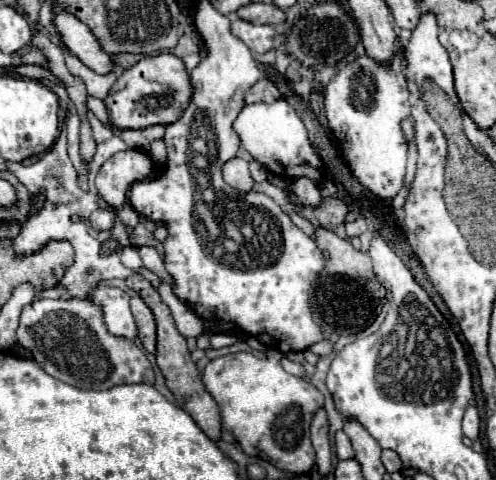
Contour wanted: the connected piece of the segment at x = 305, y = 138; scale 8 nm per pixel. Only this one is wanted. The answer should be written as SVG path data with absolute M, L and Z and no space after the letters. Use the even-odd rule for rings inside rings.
M278 98L270 104L244 106L238 118L234 120L234 130L238 132L242 146L250 152L250 156L262 166L266 166L270 172L290 180L306 176L314 184L320 184L322 178L320 154L314 148L302 120L284 98Z

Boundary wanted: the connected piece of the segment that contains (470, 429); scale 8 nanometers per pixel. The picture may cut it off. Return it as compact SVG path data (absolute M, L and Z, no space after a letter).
M468 406L466 412L464 412L464 420L462 420L462 432L464 436L468 436L470 440L476 440L478 434L480 434L480 416L478 416L478 410L476 406Z

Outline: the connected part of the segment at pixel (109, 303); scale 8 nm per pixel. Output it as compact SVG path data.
M102 286L98 290L98 304L104 312L104 324L114 336L136 338L136 324L130 312L130 296L114 286Z

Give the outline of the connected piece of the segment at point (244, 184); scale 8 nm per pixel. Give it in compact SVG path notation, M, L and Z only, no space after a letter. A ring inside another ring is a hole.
M232 158L224 164L224 180L228 186L236 188L238 192L250 192L254 184L248 172L248 162L242 158Z

